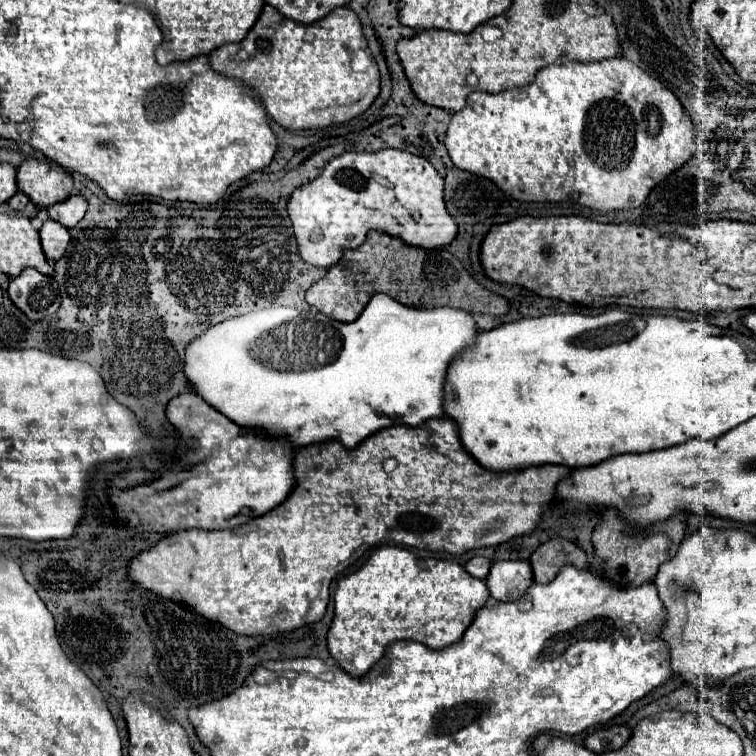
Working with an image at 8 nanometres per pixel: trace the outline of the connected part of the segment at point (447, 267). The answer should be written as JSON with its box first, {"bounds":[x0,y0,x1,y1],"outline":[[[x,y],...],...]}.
{"bounds":[307,231,509,321],"outline":[[[369,231],[367,233],[367,241],[357,247],[357,249],[347,249],[343,253],[343,259],[339,263],[335,263],[323,279],[319,279],[315,285],[311,285],[307,289],[307,303],[317,307],[323,315],[337,319],[337,321],[355,321],[361,311],[365,309],[365,305],[369,303],[369,299],[375,293],[387,293],[389,297],[397,299],[399,303],[407,305],[407,307],[423,307],[423,309],[431,309],[431,307],[455,307],[455,309],[463,309],[463,311],[471,311],[471,313],[489,313],[489,315],[505,315],[509,309],[509,303],[505,297],[491,293],[489,289],[485,289],[483,285],[479,285],[469,273],[467,269],[461,265],[461,261],[445,251],[445,249],[419,249],[419,247],[411,247],[405,245],[401,239],[389,237],[387,233],[381,231]]]}

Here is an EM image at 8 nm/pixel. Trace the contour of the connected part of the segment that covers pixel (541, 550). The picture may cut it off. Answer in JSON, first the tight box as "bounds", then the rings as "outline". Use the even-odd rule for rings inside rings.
{"bounds":[531,539,587,583],"outline":[[[551,539],[539,545],[531,555],[531,567],[535,575],[535,583],[549,583],[555,579],[563,565],[575,565],[579,569],[587,567],[587,555],[581,547],[577,547],[569,539]]]}

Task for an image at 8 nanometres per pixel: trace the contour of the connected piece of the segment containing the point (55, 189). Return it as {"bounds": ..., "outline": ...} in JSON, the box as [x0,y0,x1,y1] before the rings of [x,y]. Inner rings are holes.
{"bounds":[17,157,73,207],"outline":[[[29,157],[19,165],[17,185],[37,207],[65,201],[73,193],[71,175],[53,161],[37,157]]]}

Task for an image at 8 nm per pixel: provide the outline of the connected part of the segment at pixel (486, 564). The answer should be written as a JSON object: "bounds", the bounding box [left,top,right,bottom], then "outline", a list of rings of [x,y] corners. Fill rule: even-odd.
{"bounds":[465,557,491,579],"outline":[[[473,557],[467,561],[465,569],[473,575],[473,577],[479,577],[479,579],[485,579],[487,573],[489,573],[489,567],[491,567],[491,561],[485,559],[485,557]]]}

